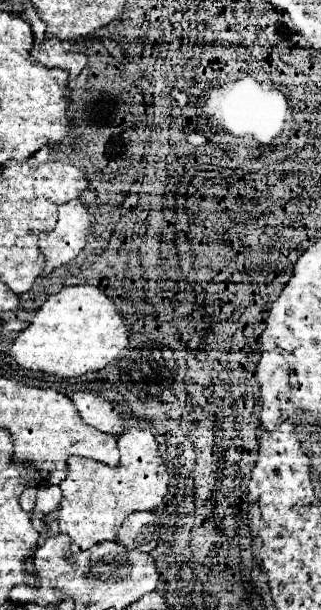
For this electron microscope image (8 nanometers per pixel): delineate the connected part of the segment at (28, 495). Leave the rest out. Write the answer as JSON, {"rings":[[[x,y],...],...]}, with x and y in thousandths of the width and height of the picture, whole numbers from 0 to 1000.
{"rings":[[[109,798],[78,802],[78,805],[65,808],[65,818],[59,818],[65,834],[78,834],[78,838],[103,838],[103,831],[109,831],[109,815],[115,815],[115,802],[109,802]]]}

